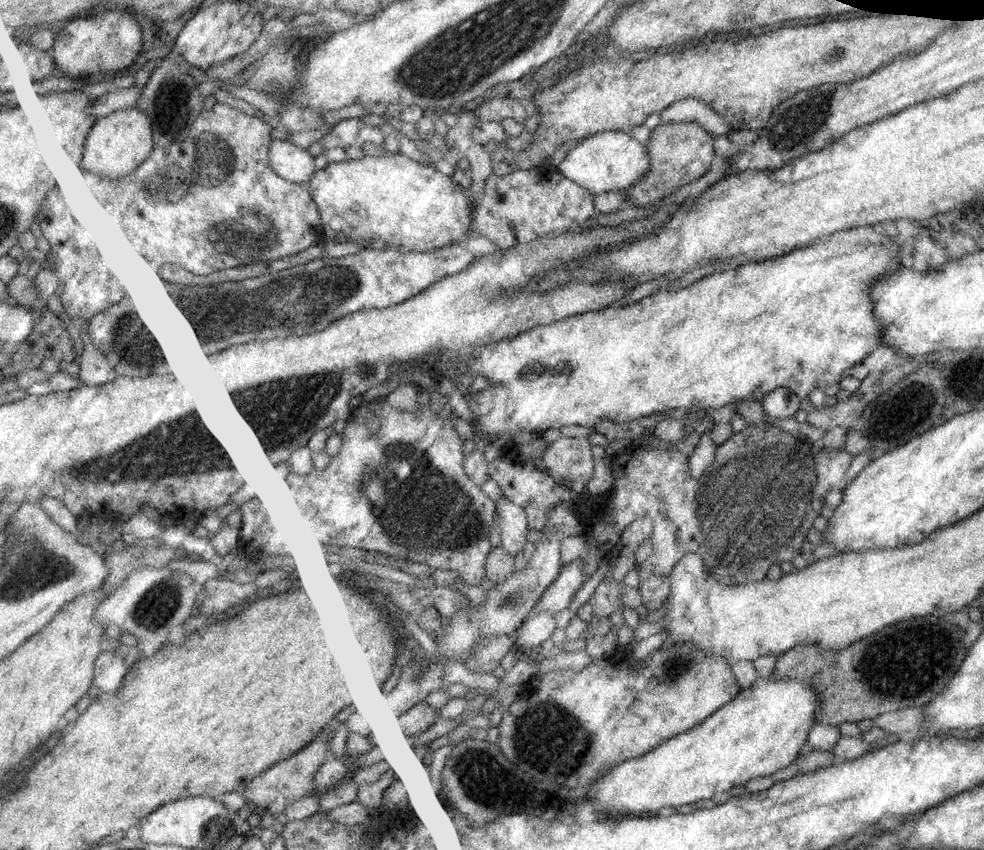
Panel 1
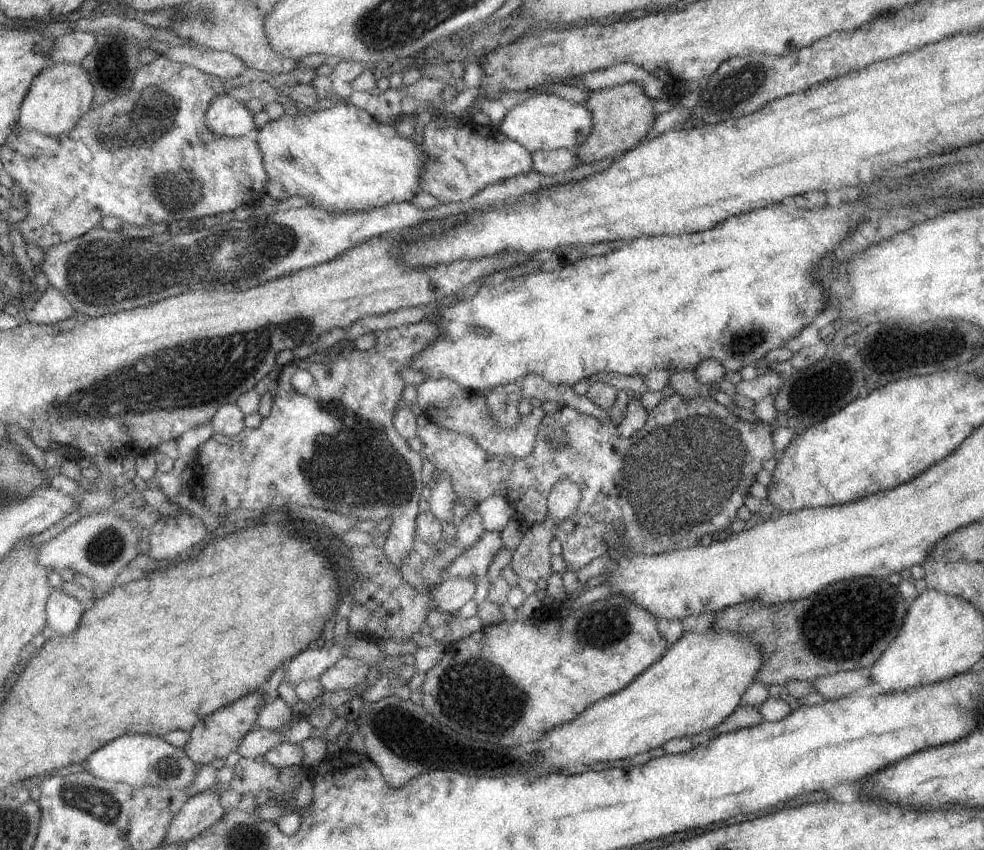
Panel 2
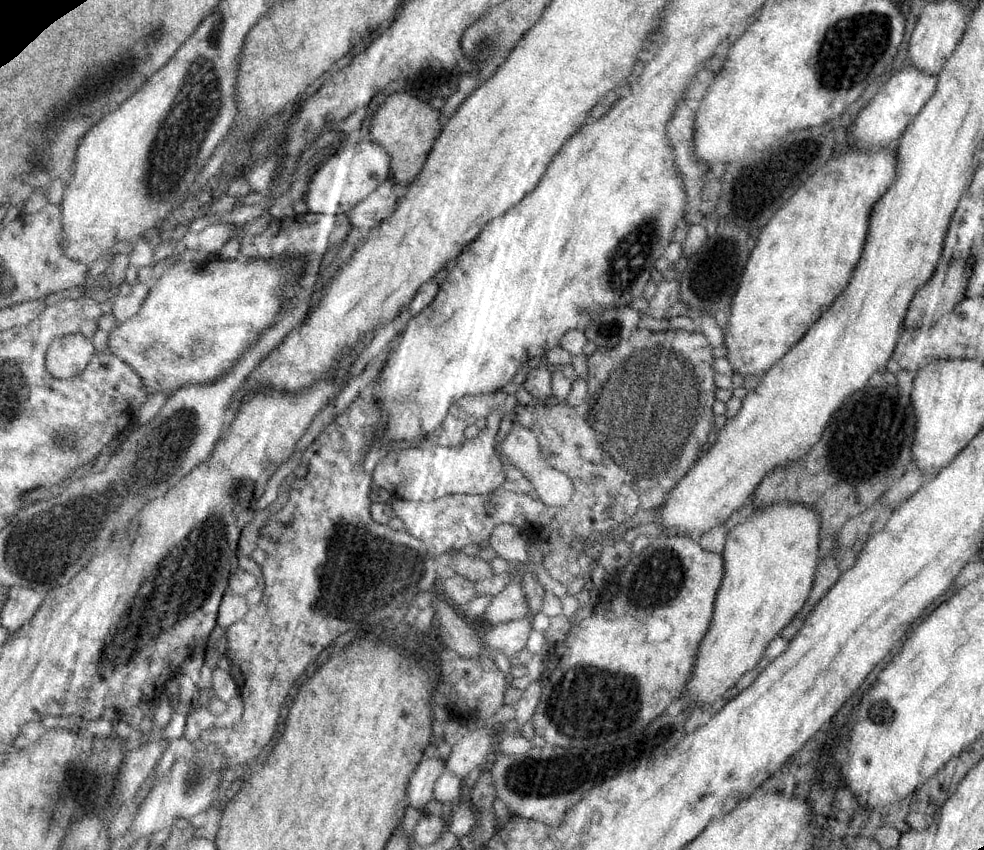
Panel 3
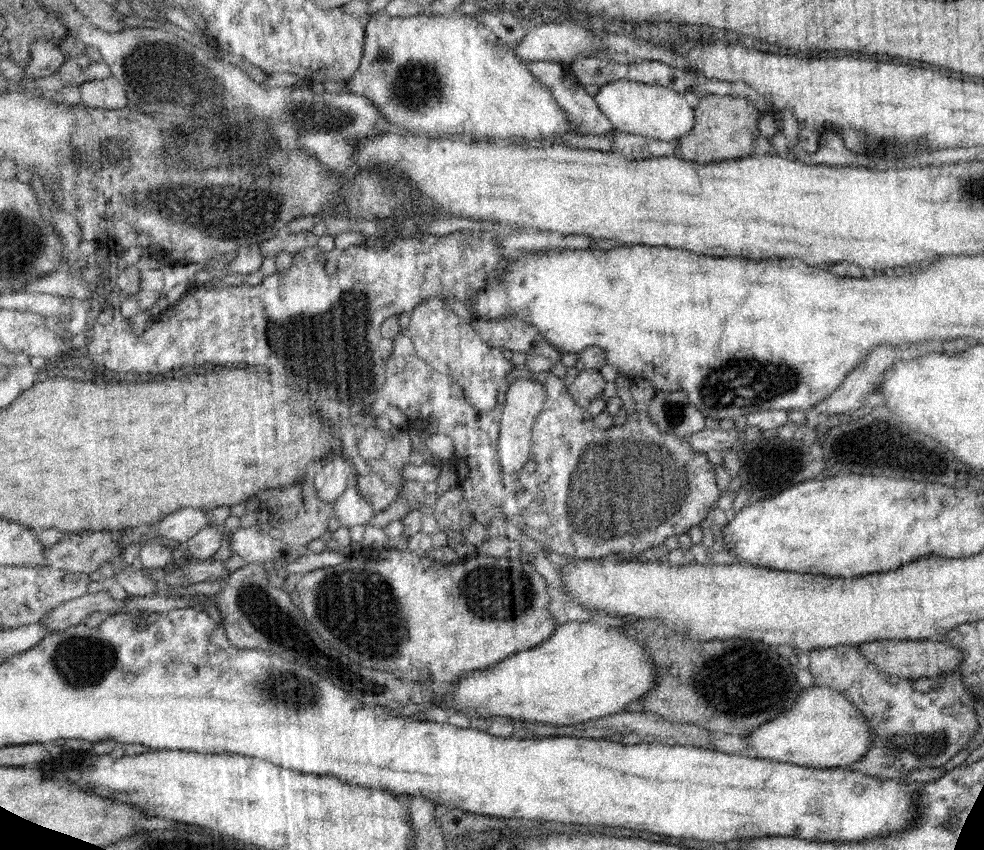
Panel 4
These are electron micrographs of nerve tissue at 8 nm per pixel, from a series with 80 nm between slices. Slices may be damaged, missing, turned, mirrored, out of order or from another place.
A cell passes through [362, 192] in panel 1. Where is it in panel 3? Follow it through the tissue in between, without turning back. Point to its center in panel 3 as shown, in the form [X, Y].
[197, 321]

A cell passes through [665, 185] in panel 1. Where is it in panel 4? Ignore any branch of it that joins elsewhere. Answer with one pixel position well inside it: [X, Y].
[723, 128]

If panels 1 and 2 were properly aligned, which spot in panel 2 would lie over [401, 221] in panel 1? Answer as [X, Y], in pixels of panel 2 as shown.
[338, 176]

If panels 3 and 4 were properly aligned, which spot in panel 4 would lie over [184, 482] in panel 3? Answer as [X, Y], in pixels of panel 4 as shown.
[298, 152]

